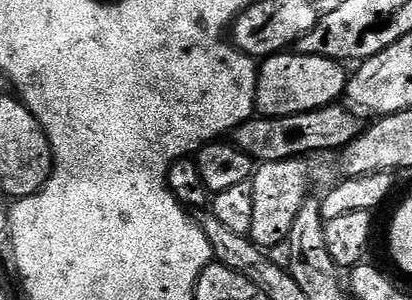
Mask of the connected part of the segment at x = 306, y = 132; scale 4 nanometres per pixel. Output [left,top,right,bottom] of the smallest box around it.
[233,104,365,164]

